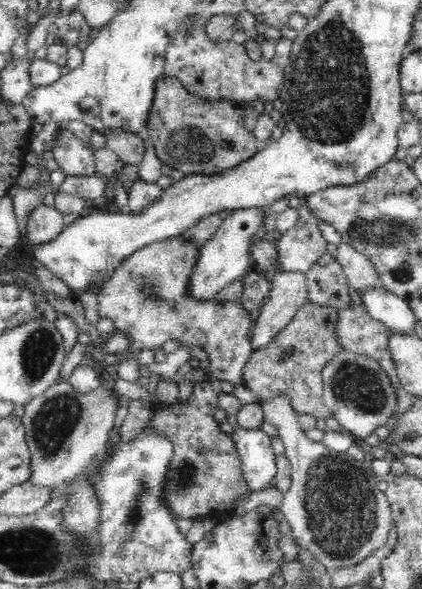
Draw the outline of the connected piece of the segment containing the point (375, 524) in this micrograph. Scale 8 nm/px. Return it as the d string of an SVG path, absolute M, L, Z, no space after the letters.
M277 396L275 400L260 402L264 419L278 429L278 435L285 445L286 457L292 469L292 486L283 493L279 511L291 527L291 535L296 543L308 549L317 557L318 563L330 571L356 565L364 558L386 545L388 533L392 529L393 515L387 495L378 489L378 478L373 473L369 461L360 461L349 454L328 449L324 442L314 442L306 437L298 424L298 413L293 411L288 396Z

